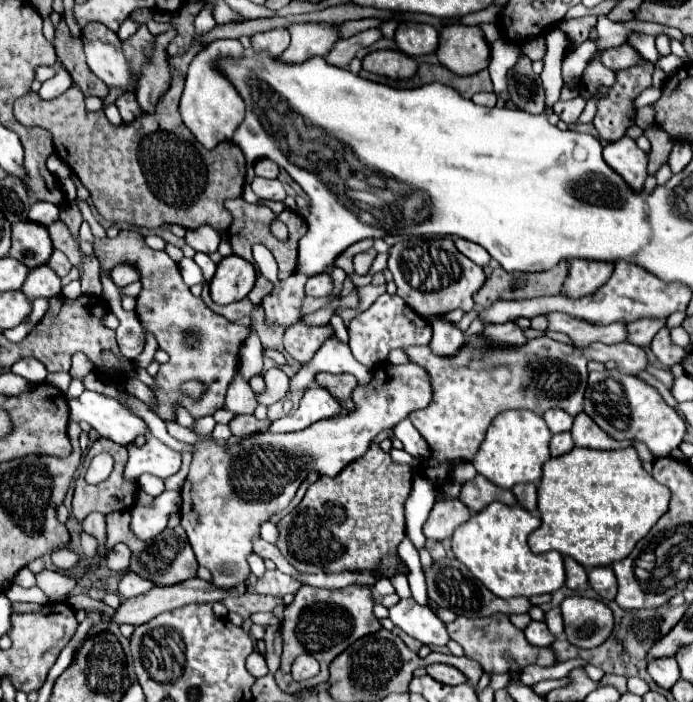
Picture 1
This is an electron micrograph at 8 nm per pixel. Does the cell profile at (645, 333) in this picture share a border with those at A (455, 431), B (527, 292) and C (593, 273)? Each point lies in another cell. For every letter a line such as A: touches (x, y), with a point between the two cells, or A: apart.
A: touches (636, 344)
B: apart
C: apart

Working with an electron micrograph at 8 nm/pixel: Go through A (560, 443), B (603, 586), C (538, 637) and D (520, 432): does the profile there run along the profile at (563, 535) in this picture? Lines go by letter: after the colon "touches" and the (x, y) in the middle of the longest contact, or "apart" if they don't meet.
A: touches (563, 454)
B: touches (599, 565)
C: apart
D: touches (542, 469)

